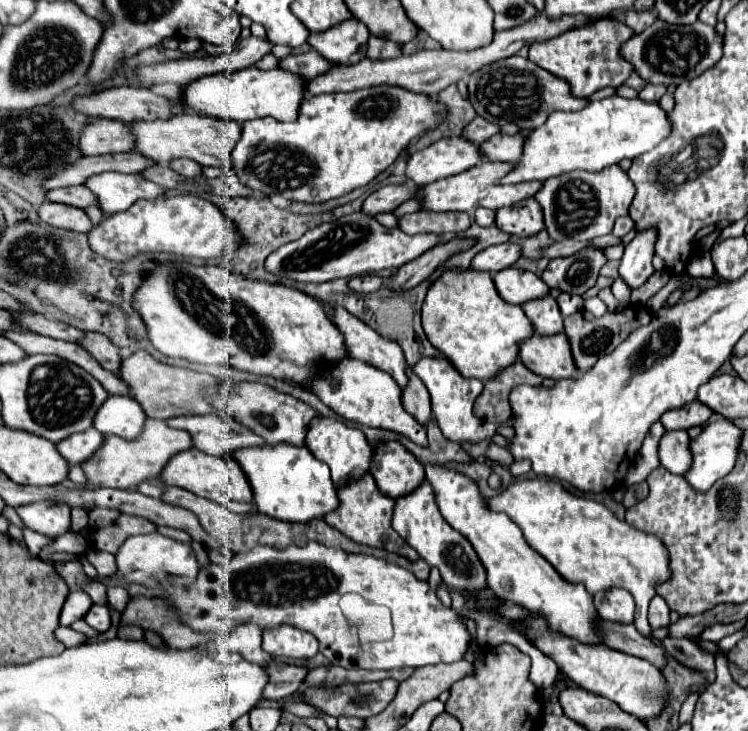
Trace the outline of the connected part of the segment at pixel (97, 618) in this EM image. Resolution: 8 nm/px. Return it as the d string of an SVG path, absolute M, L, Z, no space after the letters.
M92 605L90 611L86 613L84 621L86 621L92 629L104 633L104 631L108 631L110 625L112 625L112 615L110 615L110 609L108 609L106 605Z

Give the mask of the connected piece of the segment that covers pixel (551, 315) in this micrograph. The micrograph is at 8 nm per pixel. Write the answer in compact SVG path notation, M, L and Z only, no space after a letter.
M552 295L544 297L544 301L528 301L528 305L522 305L522 309L530 321L534 321L532 325L538 335L564 333L564 317Z

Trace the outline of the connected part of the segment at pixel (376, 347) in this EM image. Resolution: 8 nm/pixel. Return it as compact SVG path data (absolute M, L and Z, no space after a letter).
M340 307L334 309L334 323L344 333L350 357L390 373L390 377L402 389L408 385L404 353L396 341L378 335L374 329L370 329L360 319L352 317L346 309Z

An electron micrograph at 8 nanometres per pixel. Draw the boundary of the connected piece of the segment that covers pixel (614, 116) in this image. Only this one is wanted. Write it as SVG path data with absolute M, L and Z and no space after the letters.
M618 95L592 101L580 111L556 111L542 127L532 129L522 147L522 155L516 167L500 179L500 183L520 181L546 181L574 169L600 171L622 159L634 159L662 141L670 131L666 111L658 103L646 103L642 99L622 99Z

